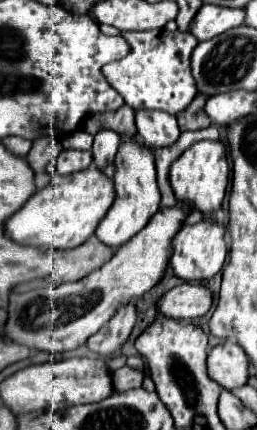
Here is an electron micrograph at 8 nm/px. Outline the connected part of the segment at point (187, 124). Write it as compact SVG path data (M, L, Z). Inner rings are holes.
M198 93L196 99L192 101L192 105L176 117L178 119L178 125L180 125L180 131L196 131L196 129L204 129L204 127L212 125L210 123L210 117L204 111L206 99L208 99L208 95Z

